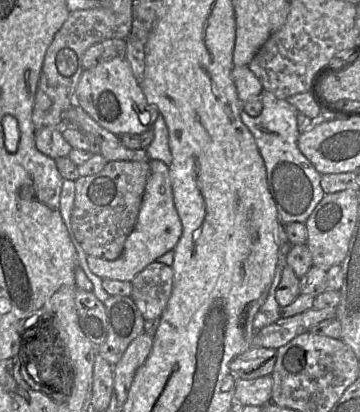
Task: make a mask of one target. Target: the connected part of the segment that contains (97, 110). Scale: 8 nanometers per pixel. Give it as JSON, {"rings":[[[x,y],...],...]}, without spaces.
{"rings":[[[125,57],[114,58],[94,68],[84,69],[75,90],[75,101],[100,126],[117,136],[141,135],[153,127],[160,114],[155,106],[148,103]]]}

